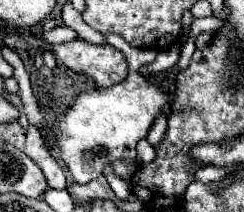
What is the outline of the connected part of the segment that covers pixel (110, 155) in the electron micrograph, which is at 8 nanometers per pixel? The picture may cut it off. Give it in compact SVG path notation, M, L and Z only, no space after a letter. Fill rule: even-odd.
M105 33L103 37L109 45L117 47L125 55L129 67L127 79L107 89L81 93L73 101L71 109L59 115L59 125L55 131L51 131L49 137L53 143L53 157L67 167L77 183L89 183L103 173L105 163L113 163L117 159L136 165L137 143L147 137L155 119L165 111L165 107L169 107L169 97L137 73L141 65L151 63L156 58L158 51L135 49L115 33ZM145 55L149 55L147 61Z

